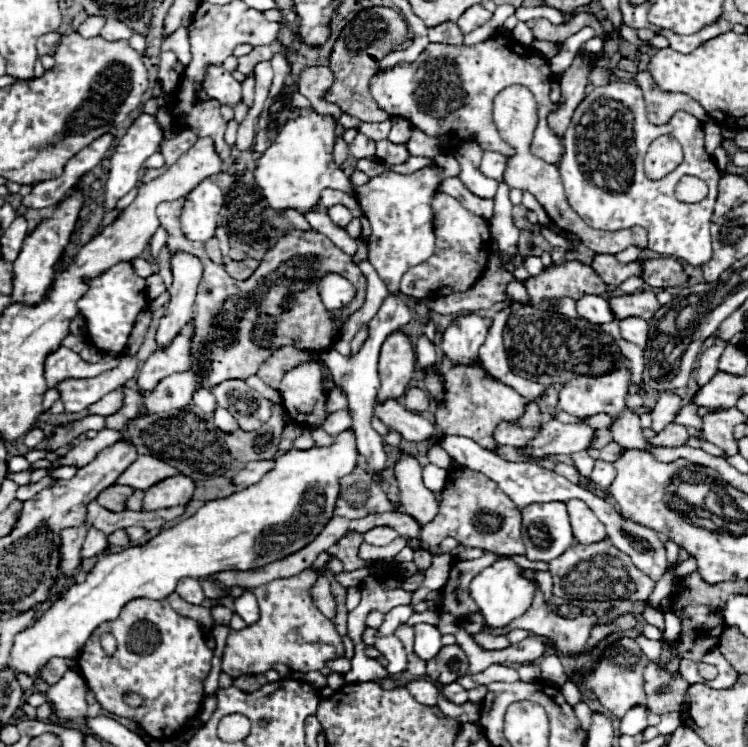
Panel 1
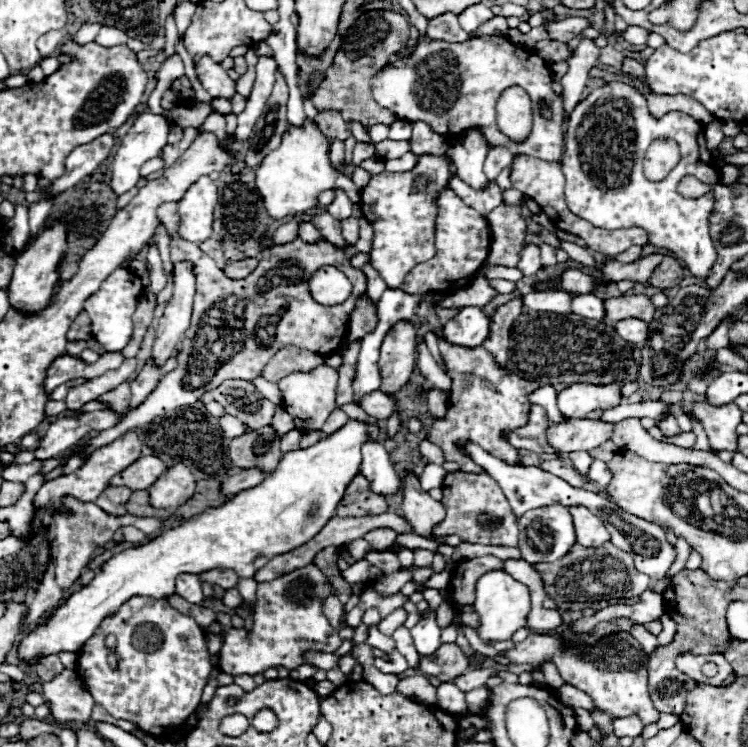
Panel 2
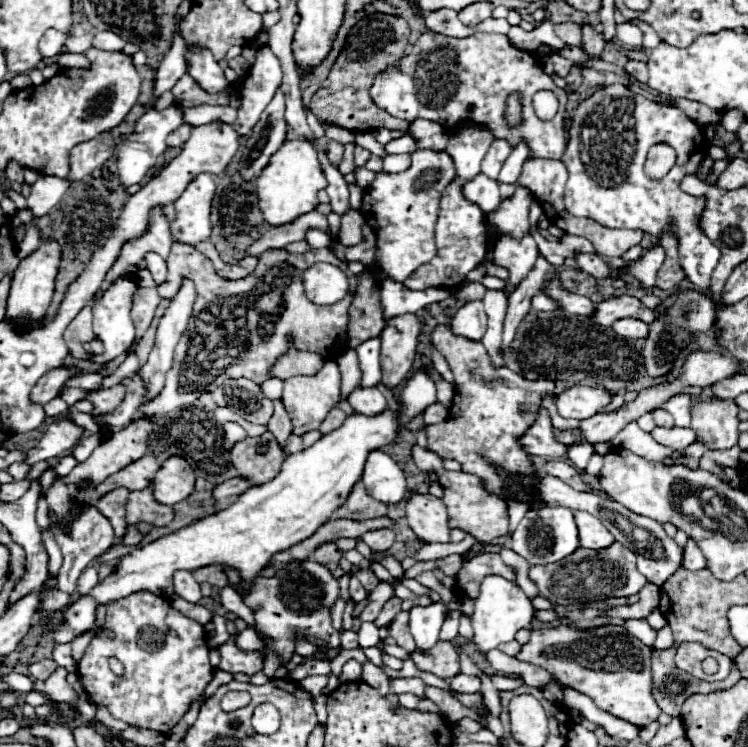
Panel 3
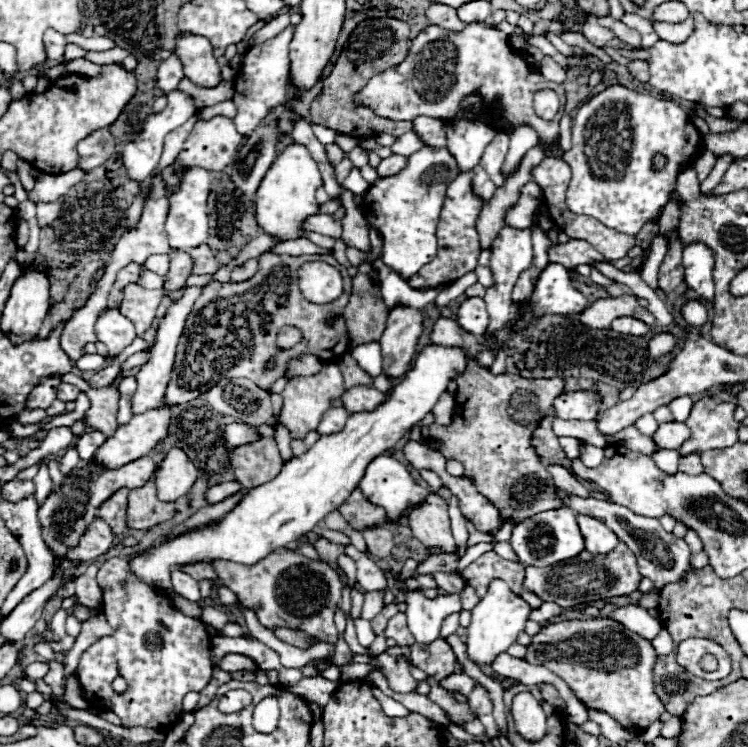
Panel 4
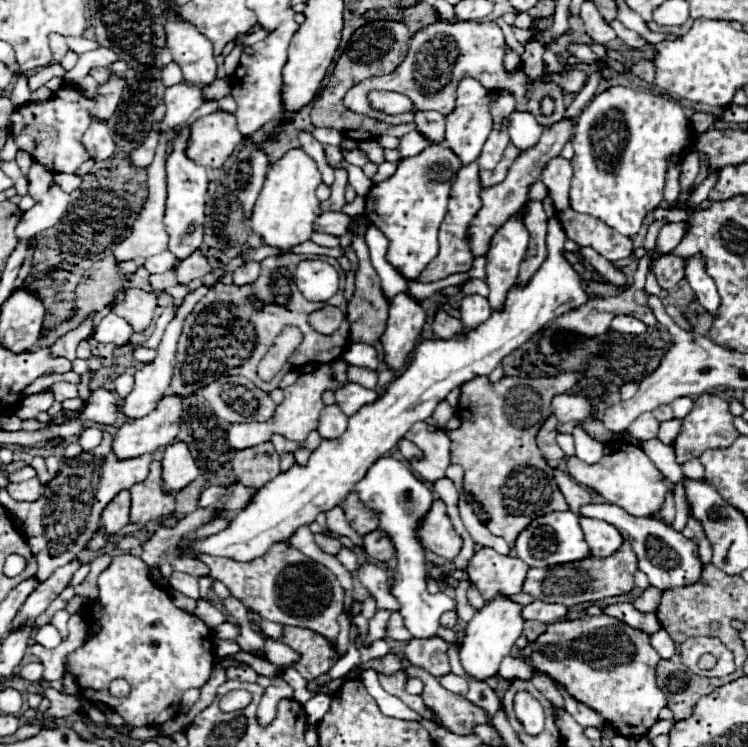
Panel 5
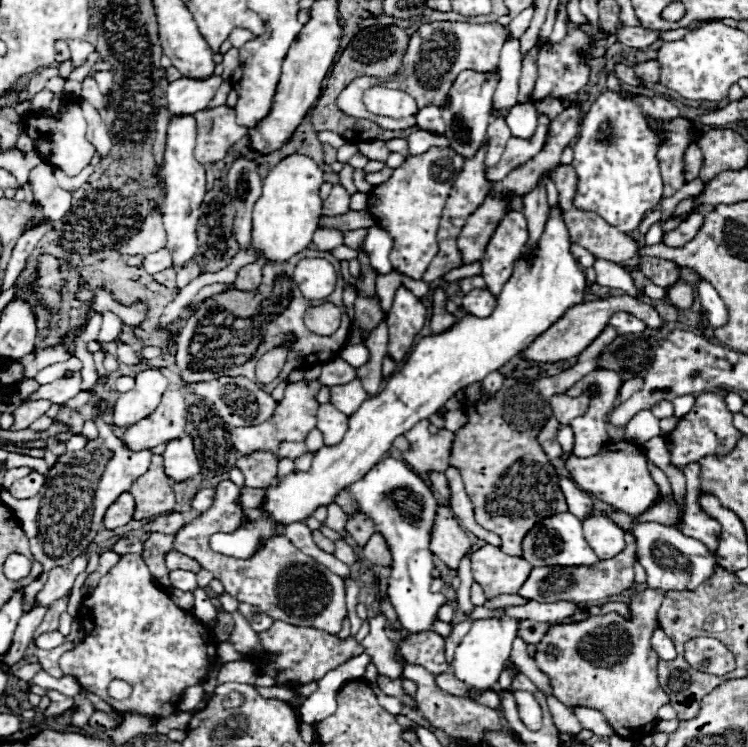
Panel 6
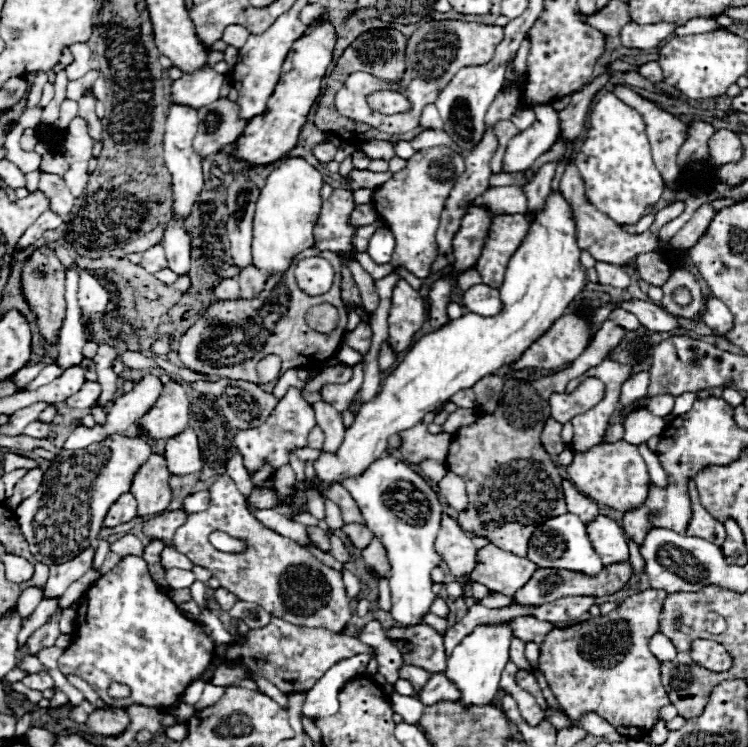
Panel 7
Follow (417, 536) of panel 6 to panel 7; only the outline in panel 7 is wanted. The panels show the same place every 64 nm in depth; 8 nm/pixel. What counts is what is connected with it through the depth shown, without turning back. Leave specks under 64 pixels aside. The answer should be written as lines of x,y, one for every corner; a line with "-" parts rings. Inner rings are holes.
392,456
376,460
364,474
344,480
342,486
356,500
364,522
370,526
374,536
380,538
388,552
392,566
388,584
394,620
398,620
402,626
422,624
422,616
430,612
432,602
438,598
438,594
430,590
430,572
442,562
434,550
442,516
438,494
406,462

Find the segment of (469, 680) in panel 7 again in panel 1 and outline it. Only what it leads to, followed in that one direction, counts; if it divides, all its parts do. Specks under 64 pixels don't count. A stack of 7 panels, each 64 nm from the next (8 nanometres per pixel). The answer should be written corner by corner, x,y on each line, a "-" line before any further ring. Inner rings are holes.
498,556
498,560
492,566
488,566
486,570
482,570
480,574
476,574
476,578
470,584
472,600
480,608
484,620
494,628
504,628
510,620
522,616
532,606
536,586
532,580
524,578
520,574
520,570
522,568
514,560
510,560
506,556

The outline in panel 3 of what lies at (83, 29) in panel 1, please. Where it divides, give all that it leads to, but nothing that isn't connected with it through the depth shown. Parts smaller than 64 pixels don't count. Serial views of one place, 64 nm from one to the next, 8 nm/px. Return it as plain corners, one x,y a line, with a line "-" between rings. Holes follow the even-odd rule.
82,34
82,36
74,36
74,38
68,38
66,40
66,52
72,52
72,54
82,54
82,50
86,50
92,42
94,34

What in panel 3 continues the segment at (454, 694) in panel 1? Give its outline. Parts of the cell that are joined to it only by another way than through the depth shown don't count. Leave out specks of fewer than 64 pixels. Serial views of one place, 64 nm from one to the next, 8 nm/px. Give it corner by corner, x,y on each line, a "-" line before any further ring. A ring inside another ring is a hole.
426,686
426,696
442,710
442,714
446,714
446,720
448,722
456,724
462,718
471,718
484,727
483,719
476,712
464,706
452,692

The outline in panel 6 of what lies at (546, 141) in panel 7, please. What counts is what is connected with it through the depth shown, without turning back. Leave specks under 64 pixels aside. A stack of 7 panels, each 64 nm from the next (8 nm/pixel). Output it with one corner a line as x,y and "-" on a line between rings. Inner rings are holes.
538,116
538,128
536,134
530,140
518,140
518,138
510,138
508,146
502,154
502,160
498,166
486,170
486,178
490,182
500,182
506,174
510,174
518,164
526,162
528,158
532,158
534,154
538,154
544,146
546,140
546,130
548,130
550,120
544,116

